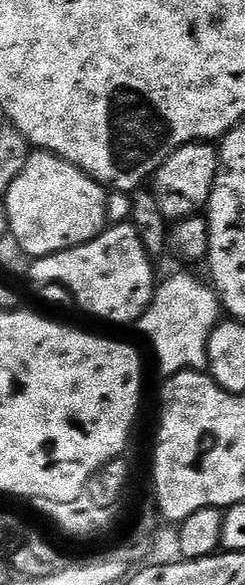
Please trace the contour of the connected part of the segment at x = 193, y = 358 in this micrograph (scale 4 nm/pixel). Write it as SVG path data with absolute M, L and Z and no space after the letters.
M176 274L159 283L152 303L142 315L138 329L152 341L156 362L164 376L180 374L183 370L208 369L208 341L210 332L222 320L222 307L215 289L207 281L192 274Z

